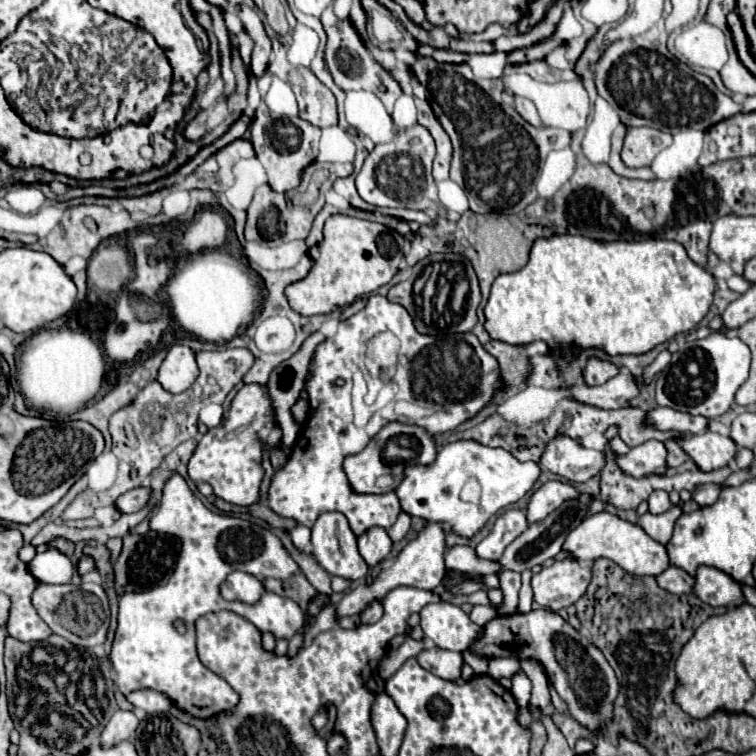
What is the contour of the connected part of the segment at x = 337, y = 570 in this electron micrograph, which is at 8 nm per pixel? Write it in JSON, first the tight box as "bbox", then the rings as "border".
{"bbox":[312,511,368,581],"border":[[[340,511],[320,515],[316,525],[312,527],[312,555],[328,573],[340,575],[348,581],[358,581],[368,575],[368,565],[360,557],[358,547],[356,547],[356,535],[352,533],[348,519]]]}

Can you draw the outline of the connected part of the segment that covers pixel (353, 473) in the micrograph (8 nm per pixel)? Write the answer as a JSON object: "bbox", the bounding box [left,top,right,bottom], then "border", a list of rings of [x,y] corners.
{"bbox":[344,423,436,493],"border":[[[388,423],[384,425],[372,439],[370,443],[364,447],[362,453],[356,453],[356,455],[350,455],[346,457],[344,461],[344,471],[348,475],[348,481],[352,485],[354,491],[358,493],[386,493],[390,489],[382,489],[376,485],[378,477],[382,475],[388,475],[390,471],[396,473],[396,479],[394,479],[394,485],[392,489],[402,481],[404,477],[404,469],[408,465],[416,465],[416,463],[432,463],[432,459],[436,459],[436,445],[434,445],[434,439],[432,435],[418,427],[418,425],[406,425],[406,423]]]}

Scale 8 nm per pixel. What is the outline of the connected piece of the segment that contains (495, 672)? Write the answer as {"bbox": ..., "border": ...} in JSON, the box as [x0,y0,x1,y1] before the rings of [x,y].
{"bbox":[488,659,520,679],"border":[[[490,659],[488,661],[488,675],[492,679],[500,677],[512,677],[520,669],[518,659]]]}

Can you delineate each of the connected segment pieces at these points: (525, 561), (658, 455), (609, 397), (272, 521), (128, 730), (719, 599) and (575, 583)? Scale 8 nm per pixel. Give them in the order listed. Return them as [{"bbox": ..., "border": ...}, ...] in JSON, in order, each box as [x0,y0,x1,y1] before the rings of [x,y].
[{"bbox":[500,493,592,573],"border":[[[580,493],[578,499],[568,499],[564,501],[556,511],[552,511],[546,519],[542,519],[540,523],[532,523],[518,539],[514,539],[504,555],[500,557],[500,563],[502,563],[502,569],[512,569],[512,571],[518,571],[522,573],[524,569],[532,569],[536,565],[542,565],[542,563],[548,563],[550,559],[554,559],[558,553],[560,553],[560,547],[564,543],[564,539],[568,537],[568,533],[572,529],[576,529],[576,525],[582,523],[582,519],[586,519],[588,515],[588,509],[590,509],[590,501],[592,497],[588,493]]]},{"bbox":[616,441,666,477],"border":[[[646,441],[638,447],[632,447],[626,455],[616,455],[618,467],[632,475],[632,477],[644,477],[652,473],[666,471],[666,449],[660,441]]]},{"bbox":[570,367,638,409],"border":[[[620,367],[618,375],[608,379],[604,385],[572,385],[570,399],[592,405],[598,409],[622,409],[628,407],[628,401],[638,395],[638,387],[634,383],[632,373],[626,367]]]},{"bbox":[250,503,298,531],"border":[[[256,503],[256,505],[252,505],[252,507],[250,507],[250,513],[252,513],[254,517],[266,521],[266,523],[272,525],[272,527],[280,527],[280,529],[288,529],[288,531],[290,531],[290,529],[294,529],[294,527],[298,525],[294,519],[286,519],[286,517],[276,515],[266,503]]]},{"bbox":[100,709,138,747],"border":[[[118,709],[112,719],[108,721],[108,725],[104,727],[102,735],[100,735],[100,743],[104,747],[112,747],[120,741],[128,741],[134,739],[136,735],[136,727],[138,727],[138,717],[132,711],[122,711]]]},{"bbox":[694,565,744,607],"border":[[[700,565],[694,573],[694,595],[712,607],[730,607],[744,601],[740,585],[730,575],[706,565]]]},{"bbox":[532,559,592,611],"border":[[[562,559],[554,561],[550,567],[542,567],[538,573],[532,575],[532,589],[534,589],[534,601],[542,607],[548,607],[552,611],[558,611],[562,607],[568,607],[576,603],[588,589],[592,579],[592,567],[580,565],[576,559]]]}]

